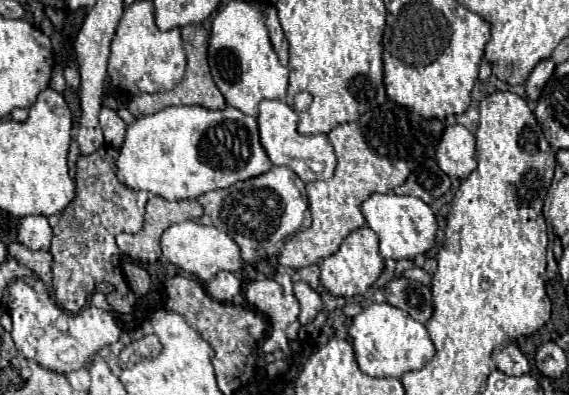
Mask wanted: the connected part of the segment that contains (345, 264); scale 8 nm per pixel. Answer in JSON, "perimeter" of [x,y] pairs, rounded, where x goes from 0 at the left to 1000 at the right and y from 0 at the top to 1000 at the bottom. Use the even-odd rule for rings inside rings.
{"perimeter":[[[636,570],[601,610],[591,641],[583,641],[562,666],[562,716],[587,752],[622,752],[636,747],[664,706],[671,681],[675,681],[675,656],[668,651],[664,635],[664,600],[661,590],[654,590],[654,580]]]}

